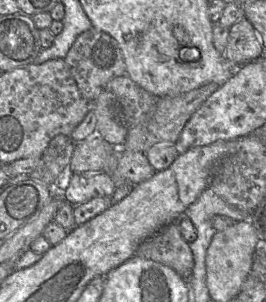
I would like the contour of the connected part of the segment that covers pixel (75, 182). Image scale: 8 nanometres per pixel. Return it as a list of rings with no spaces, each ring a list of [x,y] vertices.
[[[103,171],[68,173],[68,177],[69,184],[62,192],[62,199],[73,206],[95,197],[112,197],[116,188],[114,179]]]

